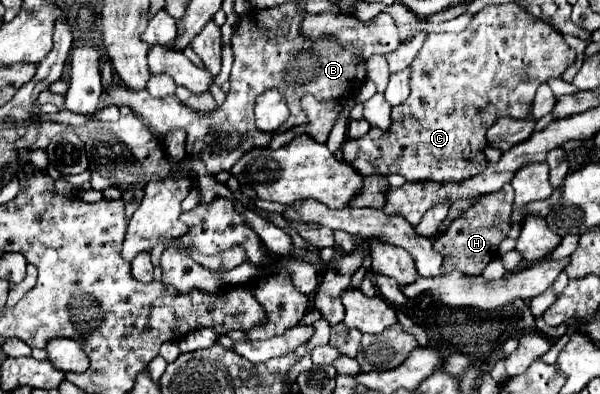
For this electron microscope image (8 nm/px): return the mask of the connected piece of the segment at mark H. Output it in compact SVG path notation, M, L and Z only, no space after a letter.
M501 188L499 192L491 192L481 196L463 216L457 216L451 226L435 239L433 249L441 252L444 258L445 274L451 270L459 270L467 276L479 276L483 268L497 258L497 246L503 238L507 238L511 226L511 208L513 208L513 188Z

